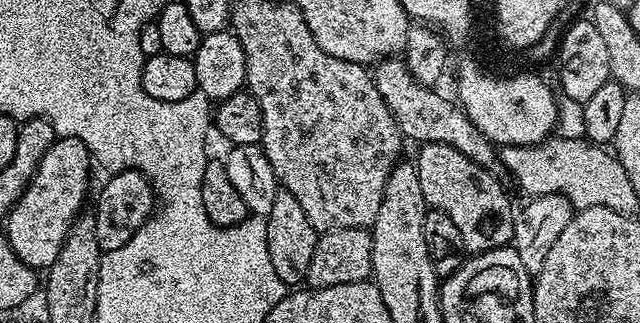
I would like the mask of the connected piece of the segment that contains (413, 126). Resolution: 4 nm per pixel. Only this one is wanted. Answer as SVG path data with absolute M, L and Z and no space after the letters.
M392 56L374 63L373 77L377 84L377 92L381 92L381 100L385 100L385 108L389 108L393 120L397 120L404 139L415 140L417 144L425 142L449 144L474 163L488 168L494 167L493 164L496 165L497 150L494 143L480 133L452 99L451 103L445 95L438 94L438 89L419 83L410 74L402 57Z

